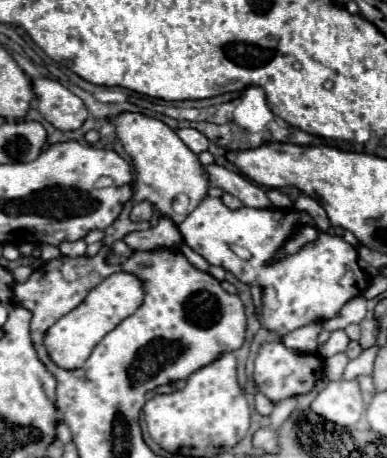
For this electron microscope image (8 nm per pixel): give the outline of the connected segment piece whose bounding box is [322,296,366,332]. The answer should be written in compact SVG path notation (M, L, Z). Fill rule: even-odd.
M354 296L340 308L340 312L334 318L324 320L322 326L328 332L344 330L350 324L360 324L364 320L364 316L366 316L366 298L364 296Z

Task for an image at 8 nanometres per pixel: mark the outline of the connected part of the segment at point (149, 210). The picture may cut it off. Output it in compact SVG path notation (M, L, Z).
M138 202L130 210L130 220L132 222L148 222L152 214L154 214L154 206L150 202Z

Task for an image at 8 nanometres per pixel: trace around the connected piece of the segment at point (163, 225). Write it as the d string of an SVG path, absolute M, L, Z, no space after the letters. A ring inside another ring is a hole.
M160 218L158 224L154 224L148 230L130 232L124 238L124 242L132 250L162 250L162 248L176 250L182 244L182 236L170 218Z

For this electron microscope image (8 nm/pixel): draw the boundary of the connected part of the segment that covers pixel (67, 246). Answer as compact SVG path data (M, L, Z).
M76 240L76 242L62 242L60 246L60 252L64 256L70 256L70 258L76 258L76 256L82 256L84 250L86 250L86 242L84 240Z

